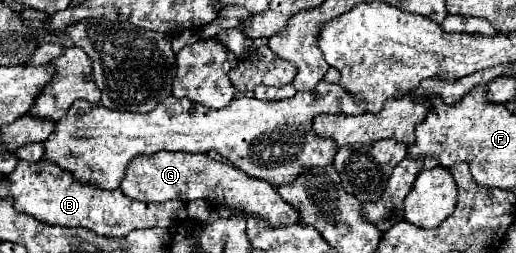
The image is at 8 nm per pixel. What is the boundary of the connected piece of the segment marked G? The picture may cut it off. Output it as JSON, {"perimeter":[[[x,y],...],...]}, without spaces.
{"perimeter":[[[159,152],[151,158],[135,158],[127,168],[121,190],[125,196],[143,202],[167,202],[181,200],[191,202],[197,198],[223,204],[227,208],[241,208],[261,218],[267,218],[271,226],[287,226],[299,222],[299,212],[287,204],[277,190],[265,180],[251,178],[235,166],[215,162],[207,154],[183,154],[183,152]]]}

